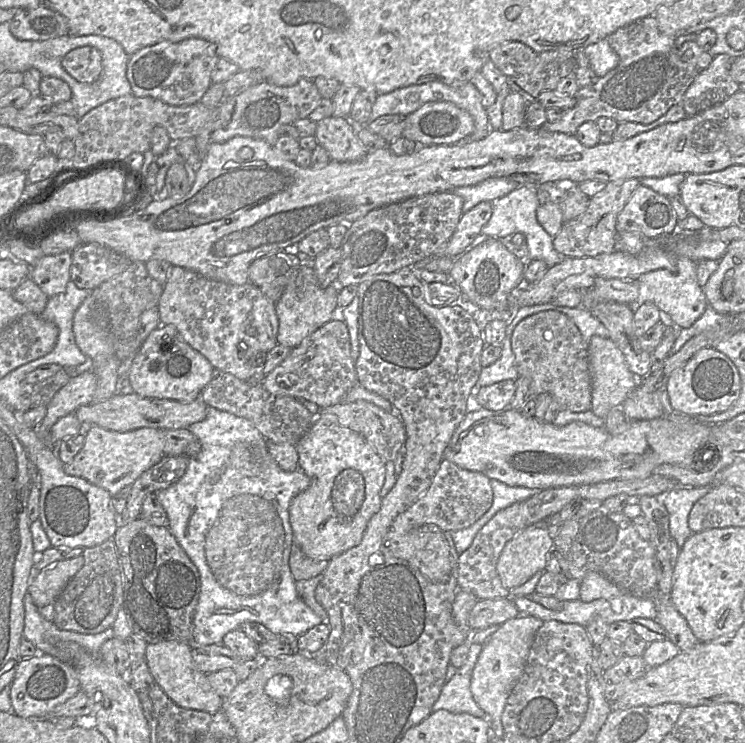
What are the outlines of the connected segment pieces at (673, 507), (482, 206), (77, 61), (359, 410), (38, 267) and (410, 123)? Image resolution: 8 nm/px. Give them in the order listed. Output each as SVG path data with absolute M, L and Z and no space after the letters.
M676 486L663 496L663 503L669 514L669 531L672 539L682 548L692 534L688 518L697 500L707 494L710 486L683 487Z
M480 202L462 214L457 228L448 241L445 255L454 257L469 246L481 233L493 213L493 203Z
M82 46L68 52L62 60L64 69L77 81L91 84L103 72L101 52L93 46Z
M356 400L350 403L342 402L322 408L318 415L321 414L334 415L340 425L362 435L384 462L394 461L397 453L405 444L406 429L399 416L395 413L387 412L371 402L365 400Z
M72 253L44 255L31 267L31 279L48 296L62 293L70 280Z
M427 102L406 117L403 137L423 145L452 145L469 136L474 120L452 102Z

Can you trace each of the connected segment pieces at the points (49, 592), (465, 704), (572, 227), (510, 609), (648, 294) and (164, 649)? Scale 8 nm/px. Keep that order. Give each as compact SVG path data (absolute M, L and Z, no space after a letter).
M81 554L40 570L27 589L34 604L38 608L53 604L71 578L82 568L83 563L84 558Z
M470 643L464 664L443 685L438 699L433 704L433 712L444 709L451 713L468 713L486 719L490 724L487 714L477 705L470 689L472 672L483 649L482 645Z
M635 178L606 183L601 192L590 198L583 214L563 223L553 238L554 249L563 258L596 257L615 251L617 216L639 185L640 180Z
M492 598L478 600L468 616L470 630L479 630L491 625L501 625L520 614L514 598Z
M678 257L675 272L659 269L639 276L635 283L639 289L639 302L652 303L667 314L680 328L689 328L705 311L707 301L697 282L697 262L688 257Z
M162 641L148 644L144 657L155 683L175 704L182 708L205 711L214 715L218 711L222 711L224 698L212 689L207 674L195 667L191 651L192 646L189 643Z

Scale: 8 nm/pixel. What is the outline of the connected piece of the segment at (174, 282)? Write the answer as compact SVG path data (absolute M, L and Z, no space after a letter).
M172 266L168 279L164 285L162 295L158 303L160 325L173 325L182 334L185 342L193 349L201 353L216 368L230 373L236 378L247 381L251 377L261 377L263 364L266 355L278 344L278 327L279 321L275 310L275 303L268 299L259 289L259 287L248 282L244 285L232 285L220 281L208 279L196 272L179 266Z

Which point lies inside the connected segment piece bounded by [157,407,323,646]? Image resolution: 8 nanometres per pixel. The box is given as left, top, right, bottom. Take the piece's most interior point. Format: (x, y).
(229, 512)

